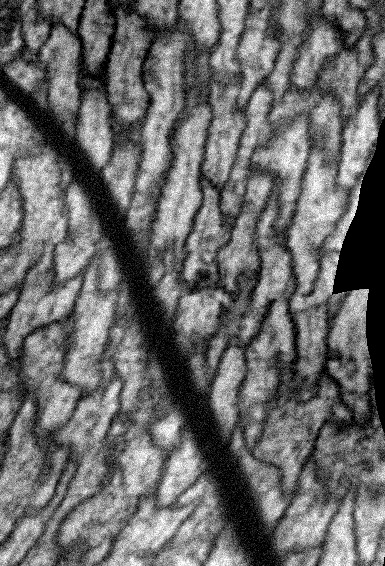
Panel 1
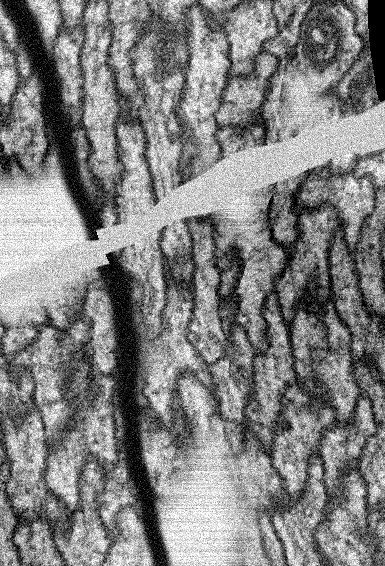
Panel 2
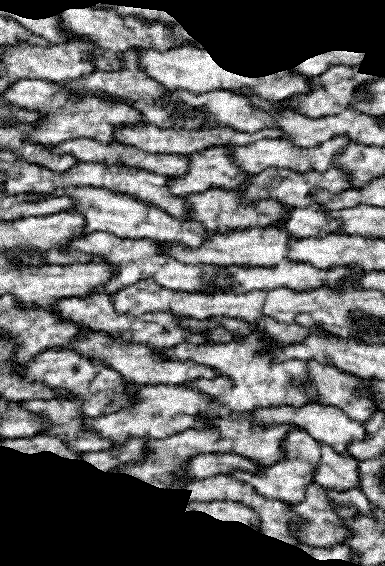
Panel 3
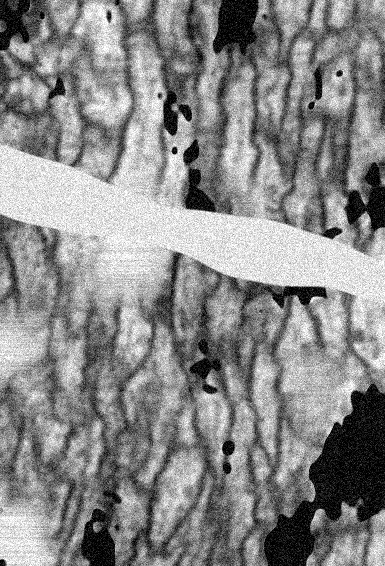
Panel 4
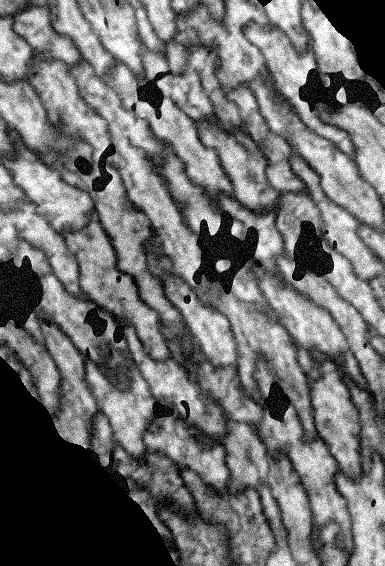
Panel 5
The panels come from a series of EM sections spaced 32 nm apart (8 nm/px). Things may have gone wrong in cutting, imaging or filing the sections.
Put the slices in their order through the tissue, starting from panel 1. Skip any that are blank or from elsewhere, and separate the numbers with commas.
1, 4, 5, 2, 3

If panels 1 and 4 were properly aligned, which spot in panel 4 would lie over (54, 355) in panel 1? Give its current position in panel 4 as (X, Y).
(40, 395)

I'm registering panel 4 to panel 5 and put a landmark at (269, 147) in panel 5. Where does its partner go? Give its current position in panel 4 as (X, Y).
(304, 177)

